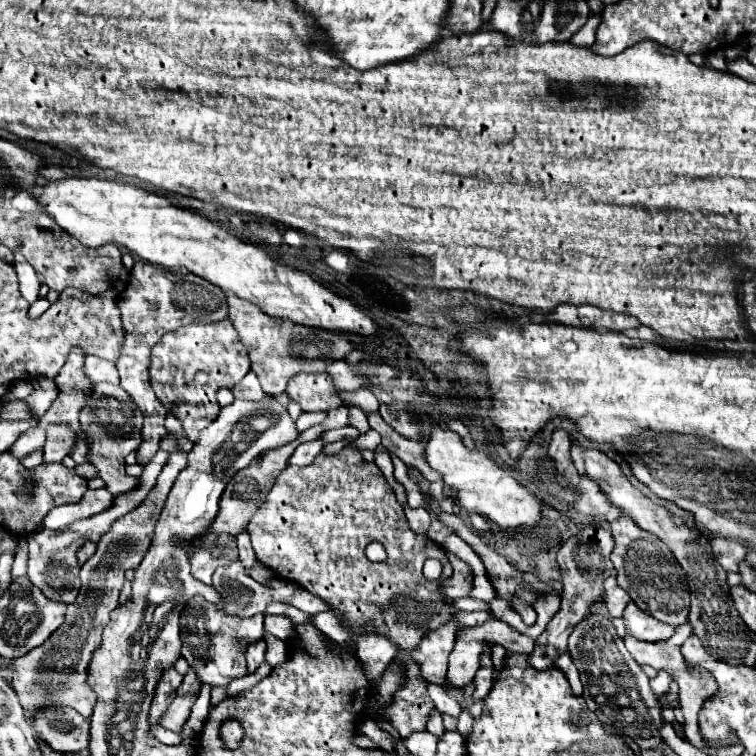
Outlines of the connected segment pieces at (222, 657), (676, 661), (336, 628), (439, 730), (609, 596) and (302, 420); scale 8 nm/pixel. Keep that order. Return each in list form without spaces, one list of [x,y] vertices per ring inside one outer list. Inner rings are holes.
[[[192,597],[180,613],[180,637],[182,637],[182,657],[196,671],[202,685],[226,687],[232,679],[244,677],[246,671],[246,645],[260,641],[264,635],[264,615],[254,615],[250,619],[224,613],[220,607],[204,601],[202,597]],[[196,649],[206,651],[208,659],[196,657]]]
[[[684,623],[684,625],[676,627],[676,633],[674,633],[670,639],[666,639],[666,641],[646,643],[646,641],[636,641],[634,637],[628,637],[628,635],[626,635],[624,645],[626,645],[626,649],[630,651],[630,655],[632,655],[640,665],[650,665],[650,667],[654,667],[656,671],[664,669],[664,671],[678,683],[678,687],[680,687],[680,708],[685,719],[683,729],[686,740],[698,749],[709,749],[711,748],[709,742],[703,738],[699,732],[698,713],[700,709],[702,709],[704,701],[706,701],[708,697],[712,697],[718,687],[716,687],[714,677],[712,677],[708,671],[704,671],[704,669],[700,669],[700,667],[690,667],[690,665],[684,661],[684,657],[682,657],[682,653],[680,653],[680,647],[682,647],[682,643],[684,643],[690,635],[692,635],[692,625],[690,625],[690,623]]]
[[[324,611],[314,615],[314,625],[334,643],[348,643],[350,641],[350,631],[342,625],[340,617],[334,611]]]
[[[434,708],[426,724],[426,730],[433,735],[440,736],[444,733],[443,720],[441,713]]]
[[[608,577],[604,581],[604,605],[608,609],[608,615],[610,617],[622,617],[622,611],[628,605],[628,601],[630,601],[628,593],[622,587],[618,587],[614,577]]]
[[[318,411],[318,413],[302,413],[302,415],[298,417],[298,421],[296,421],[296,429],[298,429],[298,433],[302,433],[302,431],[306,431],[308,427],[318,425],[320,421],[324,421],[324,411]]]

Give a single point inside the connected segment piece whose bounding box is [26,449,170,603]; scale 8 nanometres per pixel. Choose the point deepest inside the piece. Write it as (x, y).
(52, 565)

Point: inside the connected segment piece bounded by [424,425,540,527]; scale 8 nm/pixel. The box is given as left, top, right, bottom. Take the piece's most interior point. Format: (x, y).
(474, 481)

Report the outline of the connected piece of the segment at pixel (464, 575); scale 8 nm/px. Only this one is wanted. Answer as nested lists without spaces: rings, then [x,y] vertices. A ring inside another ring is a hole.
[[[448,553],[448,559],[454,567],[454,575],[446,581],[442,581],[442,587],[440,587],[440,593],[448,599],[448,601],[454,601],[458,597],[468,597],[470,589],[472,589],[472,581],[474,581],[474,575],[470,571],[470,567],[460,561],[458,557],[454,557],[452,553]]]

